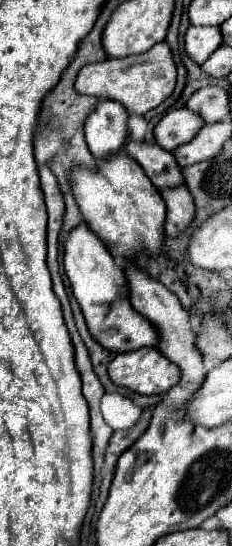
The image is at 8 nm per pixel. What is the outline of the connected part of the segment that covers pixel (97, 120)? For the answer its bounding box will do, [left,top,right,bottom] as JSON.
[85,101,129,159]

